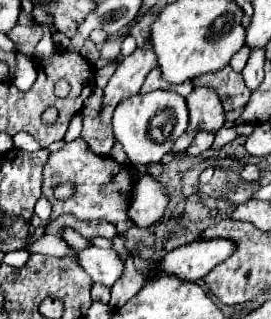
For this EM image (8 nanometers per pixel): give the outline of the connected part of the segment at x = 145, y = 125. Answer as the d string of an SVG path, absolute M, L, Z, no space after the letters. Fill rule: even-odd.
M150 91L146 95L138 93L138 95L132 95L124 101L118 103L118 107L114 109L114 119L112 119L112 125L114 125L114 135L116 139L120 141L120 145L124 147L130 163L154 163L154 161L160 161L166 153L172 151L172 145L176 143L176 139L186 131L188 127L188 107L186 107L186 99L174 91ZM164 109L170 109L172 111L172 121L174 121L174 135L170 133L170 137L162 137L162 139L152 139L152 137L146 137L150 133L150 119L164 111Z

